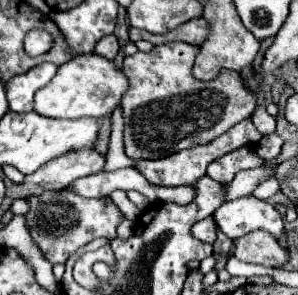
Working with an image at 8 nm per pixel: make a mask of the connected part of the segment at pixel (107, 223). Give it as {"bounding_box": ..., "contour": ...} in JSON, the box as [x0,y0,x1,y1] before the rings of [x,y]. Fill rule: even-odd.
{"bounding_box":[27,190,123,264],"contour":[[[61,190],[61,192],[43,192],[37,198],[27,200],[31,206],[31,212],[27,214],[27,222],[33,234],[33,240],[37,246],[43,250],[47,260],[51,264],[65,264],[67,258],[81,248],[83,244],[95,240],[95,238],[107,238],[113,240],[117,238],[115,230],[119,222],[123,220],[121,210],[113,206],[111,198],[81,198],[73,194],[71,190]]]}

